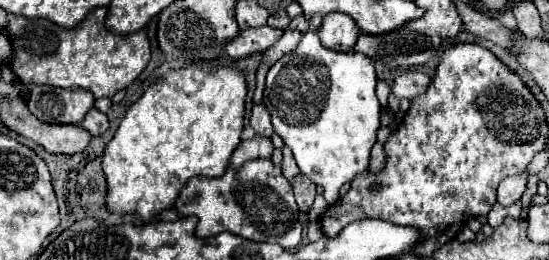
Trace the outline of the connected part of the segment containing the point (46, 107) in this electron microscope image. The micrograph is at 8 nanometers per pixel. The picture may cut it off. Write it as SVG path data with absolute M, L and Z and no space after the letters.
M32 86L28 108L48 124L80 124L94 106L94 96L86 90L64 90L54 86Z

